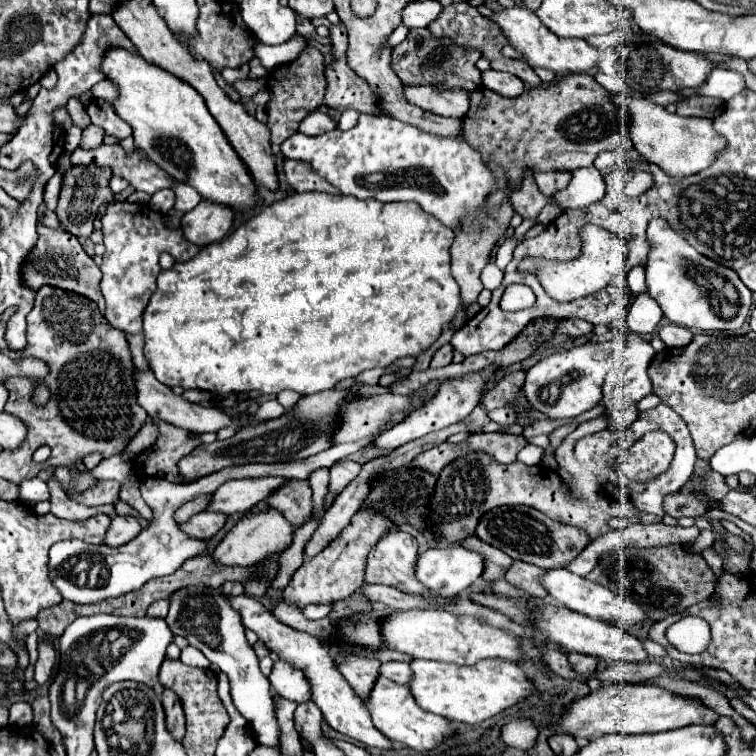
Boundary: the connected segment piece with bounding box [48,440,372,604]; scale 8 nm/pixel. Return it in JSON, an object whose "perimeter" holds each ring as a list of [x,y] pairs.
{"perimeter":[[[366,440],[364,444],[336,444],[324,452],[308,458],[308,460],[302,460],[302,462],[232,466],[232,468],[218,470],[216,474],[210,474],[206,478],[200,478],[194,484],[192,482],[190,484],[172,484],[172,482],[160,480],[160,478],[144,478],[140,482],[140,492],[142,492],[142,498],[146,500],[146,504],[150,508],[154,508],[154,522],[150,522],[150,526],[146,526],[134,540],[130,540],[128,544],[122,544],[118,548],[106,546],[106,544],[92,546],[92,544],[86,544],[80,540],[56,542],[50,548],[48,576],[54,584],[54,588],[62,594],[62,598],[76,602],[76,604],[96,604],[96,602],[102,602],[106,598],[118,598],[118,596],[124,596],[128,592],[134,592],[152,578],[160,578],[160,576],[168,576],[172,572],[176,572],[176,568],[180,568],[180,564],[184,564],[186,558],[192,558],[206,548],[206,544],[202,540],[184,536],[184,532],[180,532],[176,522],[174,522],[174,512],[184,502],[190,502],[202,494],[210,494],[218,486],[222,486],[226,480],[232,480],[232,478],[256,478],[256,476],[308,478],[308,474],[312,470],[330,468],[336,460],[348,458],[352,452],[358,452],[360,448],[364,448],[370,442],[372,440]]]}

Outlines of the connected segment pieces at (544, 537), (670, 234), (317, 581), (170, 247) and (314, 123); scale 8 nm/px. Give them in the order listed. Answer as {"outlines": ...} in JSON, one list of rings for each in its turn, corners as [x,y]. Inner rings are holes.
{"outlines":[[[[498,506],[486,512],[476,526],[476,536],[486,544],[500,548],[510,558],[540,568],[564,568],[590,544],[590,538],[578,528],[550,520],[530,506]]],[[[656,218],[648,224],[648,242],[650,242],[648,264],[646,264],[648,294],[660,304],[664,316],[670,322],[694,330],[738,330],[744,324],[752,306],[752,292],[744,286],[744,282],[732,268],[708,260],[678,232],[674,232],[670,224],[662,218]],[[698,274],[716,274],[714,280],[716,298],[712,298],[712,292],[704,284],[700,290],[698,284],[694,284],[694,280],[688,278]]],[[[356,512],[348,528],[340,534],[340,540],[326,546],[314,558],[308,558],[292,576],[290,584],[284,588],[284,600],[288,604],[296,604],[300,610],[308,604],[336,604],[338,600],[348,598],[358,592],[364,584],[364,560],[370,548],[376,544],[380,536],[388,532],[388,524],[380,520],[380,516],[364,516],[364,512]]],[[[116,202],[100,218],[104,232],[104,262],[102,262],[102,294],[106,300],[104,318],[124,334],[142,334],[142,314],[156,290],[156,276],[162,270],[158,264],[160,252],[168,252],[176,262],[186,262],[200,246],[190,244],[180,230],[166,228],[162,214],[150,210],[148,206]]],[[[314,110],[314,112],[310,112],[302,120],[302,124],[300,124],[298,130],[304,132],[304,134],[308,134],[308,136],[316,136],[316,134],[324,134],[324,132],[328,132],[332,128],[336,128],[334,118],[328,116],[328,114],[324,114],[324,112],[320,112],[320,110]]]]}

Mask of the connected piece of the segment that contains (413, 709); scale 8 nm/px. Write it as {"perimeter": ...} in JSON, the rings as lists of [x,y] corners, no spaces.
{"perimeter":[[[378,676],[378,680],[374,682],[368,698],[362,700],[362,704],[366,706],[366,710],[372,716],[372,724],[394,744],[398,746],[408,746],[414,750],[432,750],[438,746],[438,742],[446,736],[450,736],[454,730],[448,726],[446,718],[440,718],[436,714],[430,714],[426,710],[422,710],[414,696],[408,692],[408,686],[396,684],[384,676]]]}

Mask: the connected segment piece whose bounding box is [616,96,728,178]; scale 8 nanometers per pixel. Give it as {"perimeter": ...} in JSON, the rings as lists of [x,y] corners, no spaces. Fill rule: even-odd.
{"perimeter":[[[616,96],[616,100],[626,108],[630,116],[630,140],[634,148],[648,162],[660,166],[672,178],[686,178],[706,170],[710,164],[714,164],[716,156],[724,152],[728,144],[726,138],[714,130],[710,118],[684,118],[644,98]]]}

